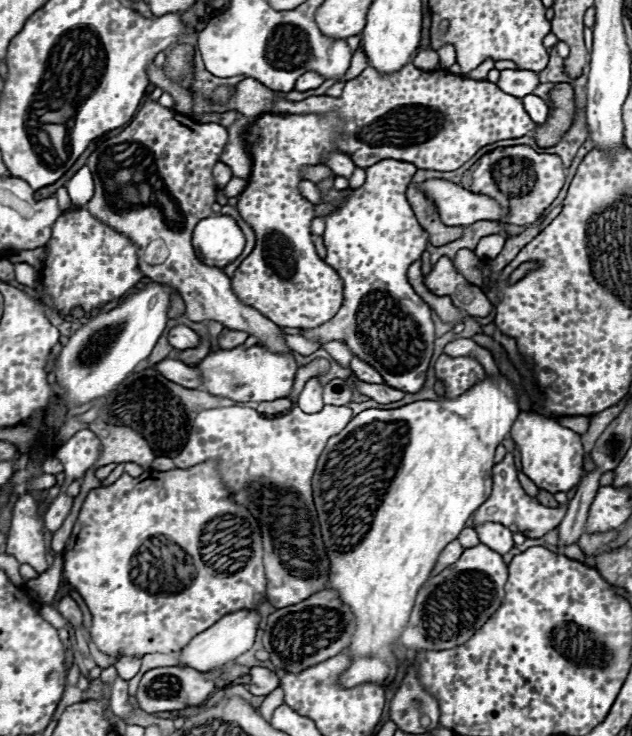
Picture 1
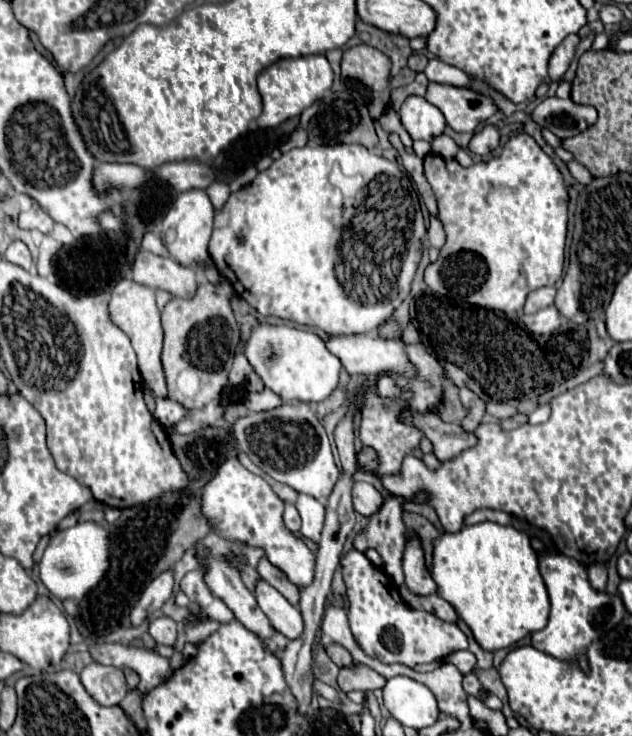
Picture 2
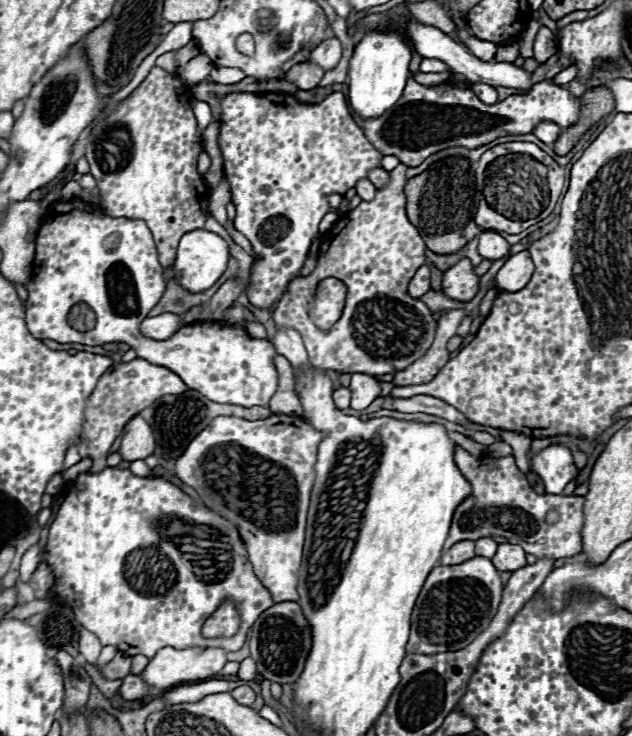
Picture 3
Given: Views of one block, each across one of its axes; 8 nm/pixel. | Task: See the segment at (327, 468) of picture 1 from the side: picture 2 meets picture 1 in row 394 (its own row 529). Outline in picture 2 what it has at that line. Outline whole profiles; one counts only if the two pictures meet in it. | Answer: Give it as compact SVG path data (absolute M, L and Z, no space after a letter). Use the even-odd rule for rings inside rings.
M480 522L474 526L464 526L460 532L444 532L432 542L432 578L438 584L438 594L448 600L458 616L468 624L476 642L492 652L498 648L508 648L520 638L538 632L548 622L548 592L544 580L538 572L538 556L530 546L524 532L502 526L496 522Z

